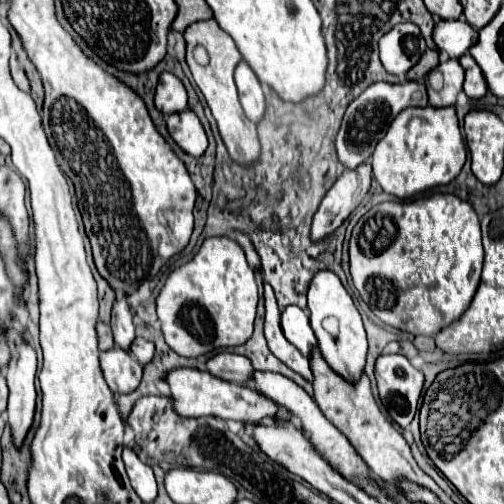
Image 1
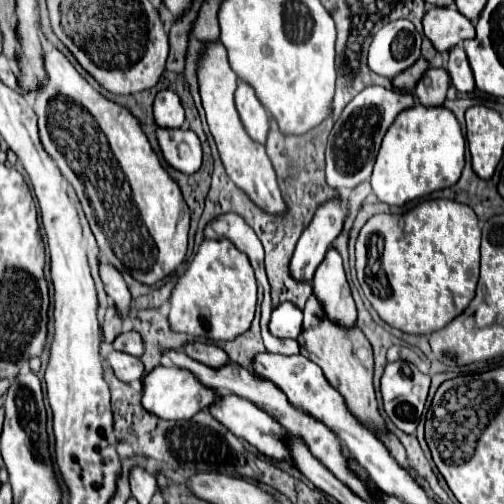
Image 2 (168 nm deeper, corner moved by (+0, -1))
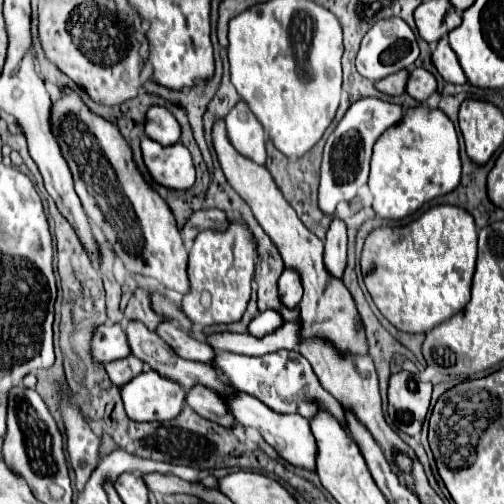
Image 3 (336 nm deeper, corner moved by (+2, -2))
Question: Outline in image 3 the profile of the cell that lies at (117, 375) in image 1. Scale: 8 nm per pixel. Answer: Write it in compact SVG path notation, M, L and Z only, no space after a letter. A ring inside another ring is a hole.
M126 356L126 358L120 358L120 360L108 362L106 374L112 380L112 384L122 386L122 384L130 382L134 376L138 376L142 372L142 368L144 368L142 360L136 360L136 356Z

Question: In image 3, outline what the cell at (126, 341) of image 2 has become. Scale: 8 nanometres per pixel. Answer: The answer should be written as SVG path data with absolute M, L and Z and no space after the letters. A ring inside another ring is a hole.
M104 322L98 328L94 328L90 348L92 348L92 358L98 364L120 360L130 354L122 326L112 322Z

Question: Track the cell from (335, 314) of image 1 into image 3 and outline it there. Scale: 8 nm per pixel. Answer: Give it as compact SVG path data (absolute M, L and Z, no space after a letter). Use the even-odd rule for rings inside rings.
M334 218L324 240L324 264L328 264L328 272L336 278L342 278L346 268L346 242L346 224L340 218Z

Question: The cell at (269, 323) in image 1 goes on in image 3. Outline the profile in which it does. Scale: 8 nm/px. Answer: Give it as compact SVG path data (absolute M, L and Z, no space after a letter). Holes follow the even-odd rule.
M208 208L208 210L196 210L194 212L194 216L190 216L188 220L186 220L186 224L182 226L182 236L184 236L184 240L186 242L190 242L190 240L194 240L196 238L196 234L200 232L200 230L206 230L206 228L216 228L216 226L224 226L226 224L226 212L222 212L222 210L218 210L218 208Z

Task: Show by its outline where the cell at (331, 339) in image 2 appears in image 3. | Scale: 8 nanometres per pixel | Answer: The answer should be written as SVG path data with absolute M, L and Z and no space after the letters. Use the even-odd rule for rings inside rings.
M222 120L214 124L212 138L214 138L214 148L216 148L216 154L218 154L220 166L226 174L228 184L248 202L256 220L260 222L264 232L272 238L272 242L276 244L276 248L284 260L284 266L292 268L300 274L302 288L304 288L304 296L300 302L300 320L304 320L304 336L312 336L312 332L324 332L324 336L332 336L332 340L336 340L336 344L340 344L340 348L352 348L352 352L368 354L364 336L360 336L360 332L356 332L358 310L354 306L354 300L352 300L348 288L344 286L344 282L334 278L324 266L322 240L318 240L300 222L294 208L284 200L282 192L278 190L276 182L270 176L270 172L264 166L252 164L252 160L236 154L232 144L228 144Z

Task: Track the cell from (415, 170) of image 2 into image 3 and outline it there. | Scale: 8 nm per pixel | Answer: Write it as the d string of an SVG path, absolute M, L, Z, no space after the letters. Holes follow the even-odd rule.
M420 104L408 108L400 124L388 128L374 144L370 160L368 190L376 216L402 220L422 208L436 196L452 192L460 184L459 141L454 124L442 110L430 110Z

